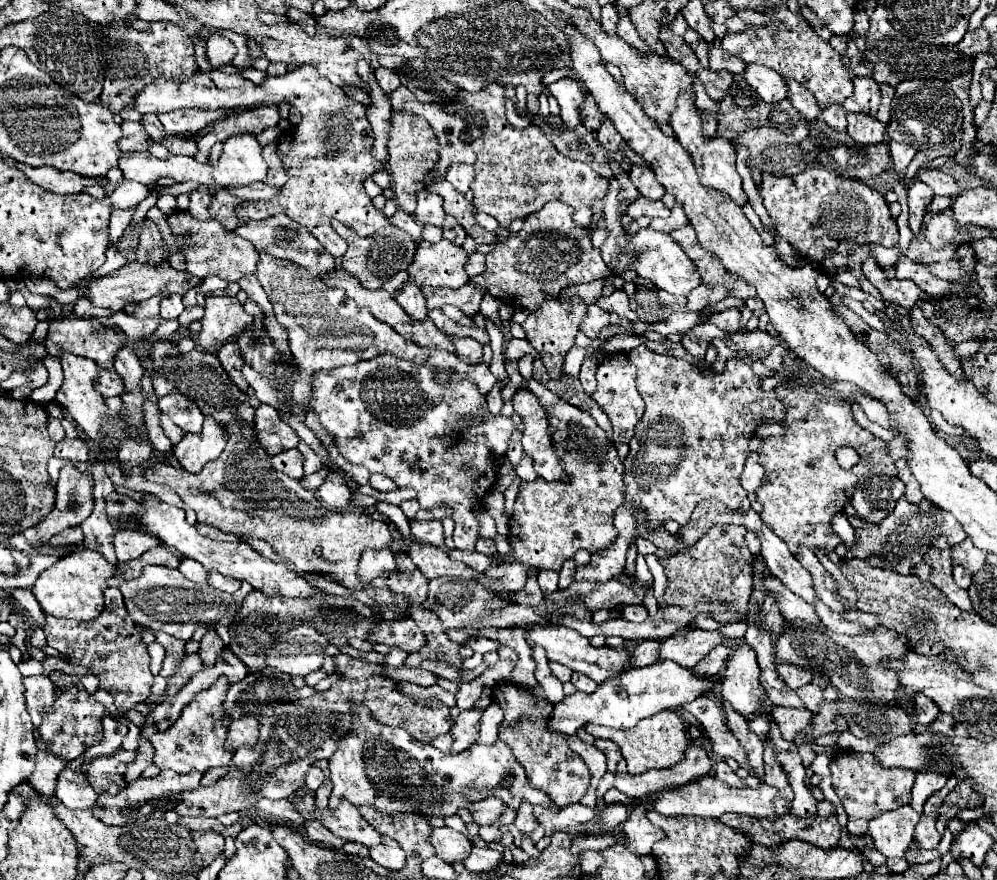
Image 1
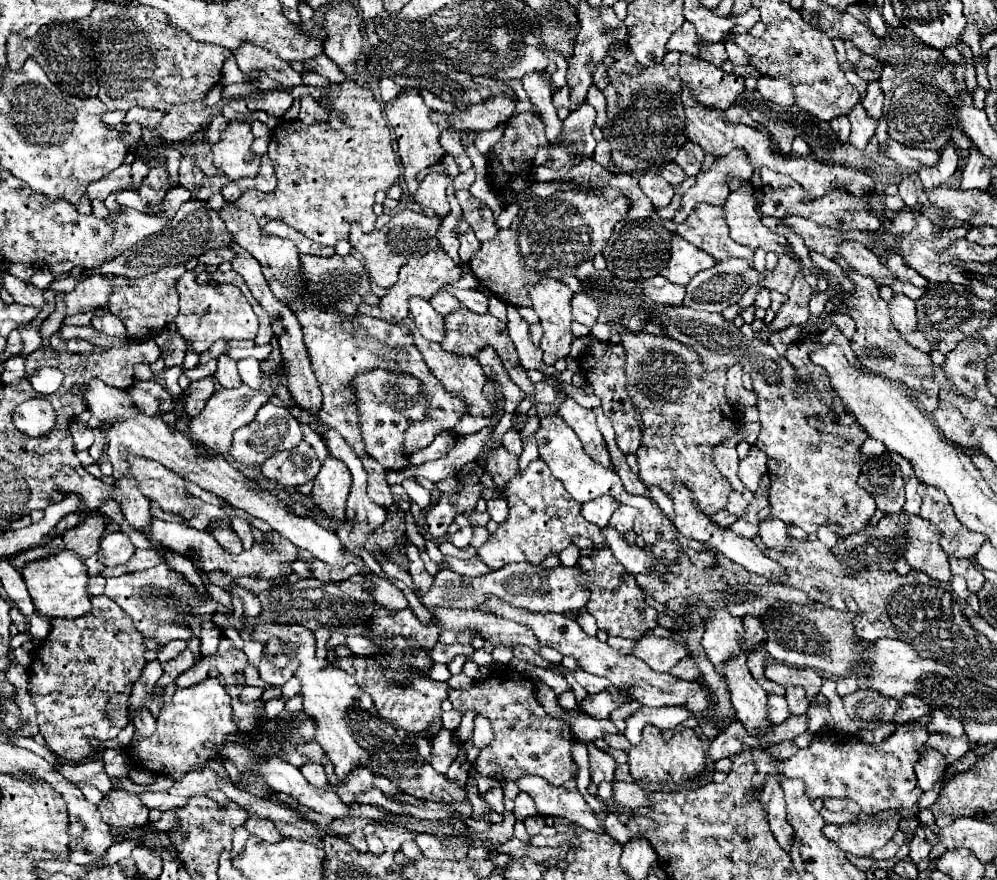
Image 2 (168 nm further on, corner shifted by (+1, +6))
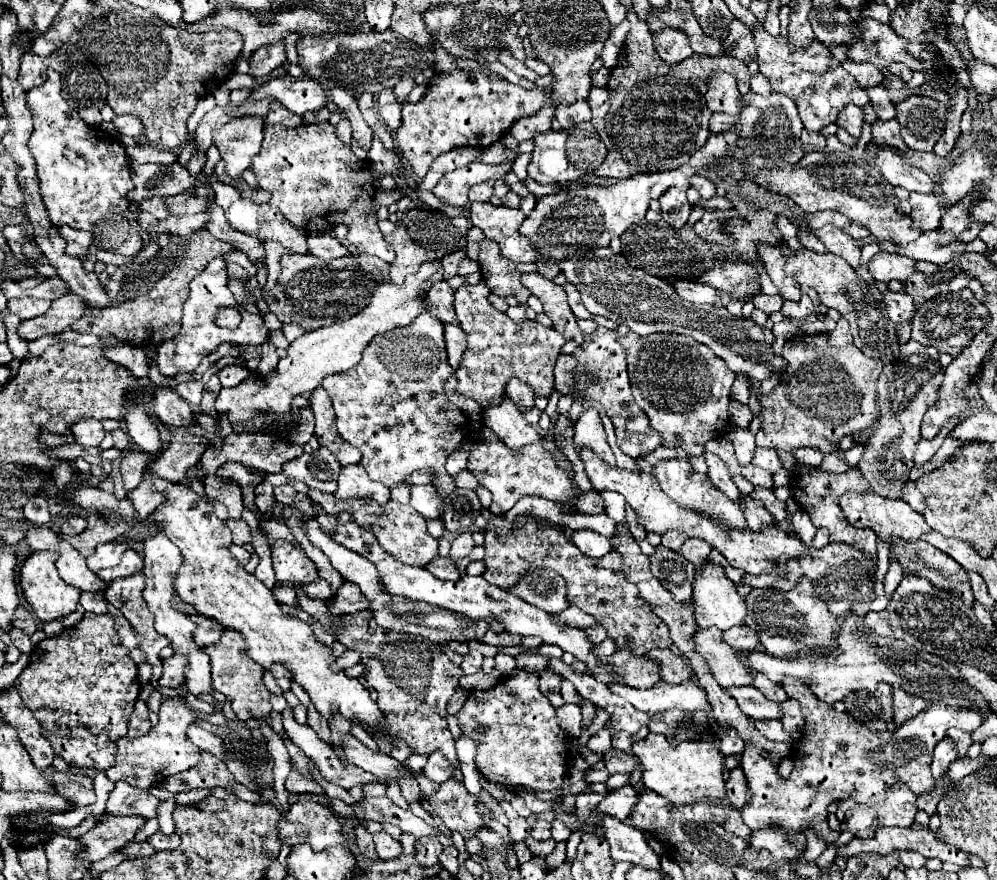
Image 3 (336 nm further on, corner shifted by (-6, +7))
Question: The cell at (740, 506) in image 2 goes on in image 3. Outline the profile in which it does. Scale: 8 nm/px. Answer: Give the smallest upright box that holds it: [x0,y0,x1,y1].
[703,452,739,502]

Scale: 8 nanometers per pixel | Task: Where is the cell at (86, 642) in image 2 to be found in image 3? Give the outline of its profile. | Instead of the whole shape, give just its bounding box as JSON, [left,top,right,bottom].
[19,614,139,770]

